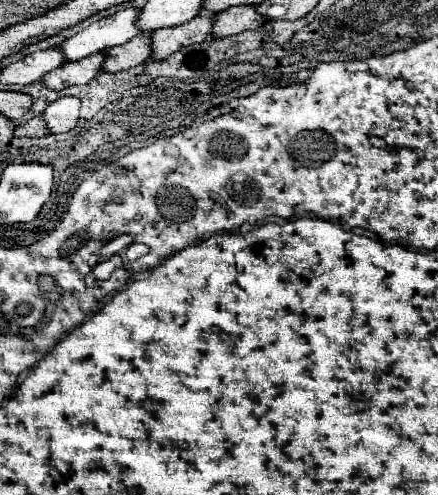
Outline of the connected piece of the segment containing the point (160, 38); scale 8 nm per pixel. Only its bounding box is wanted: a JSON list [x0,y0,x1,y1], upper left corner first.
[151,16,215,58]

